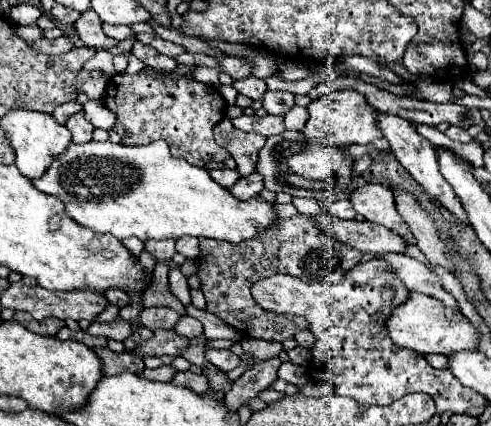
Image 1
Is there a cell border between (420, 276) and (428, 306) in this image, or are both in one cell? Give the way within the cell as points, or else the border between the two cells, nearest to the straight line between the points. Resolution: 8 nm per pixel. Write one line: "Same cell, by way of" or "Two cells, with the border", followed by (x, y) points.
Two cells, with the border (410, 292), (424, 293), (425, 295), (430, 295), (431, 297), (435, 297), (435, 299), (442, 301), (448, 308), (452, 308), (452, 310), (459, 311)

